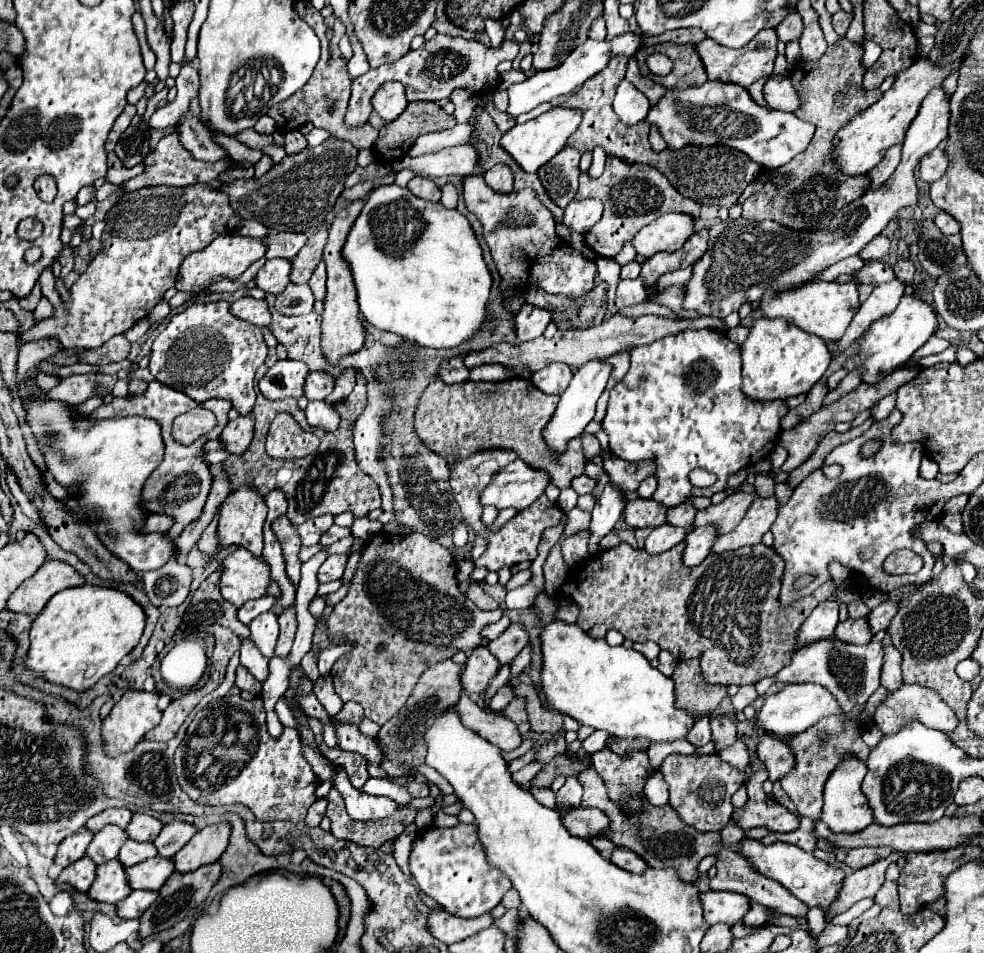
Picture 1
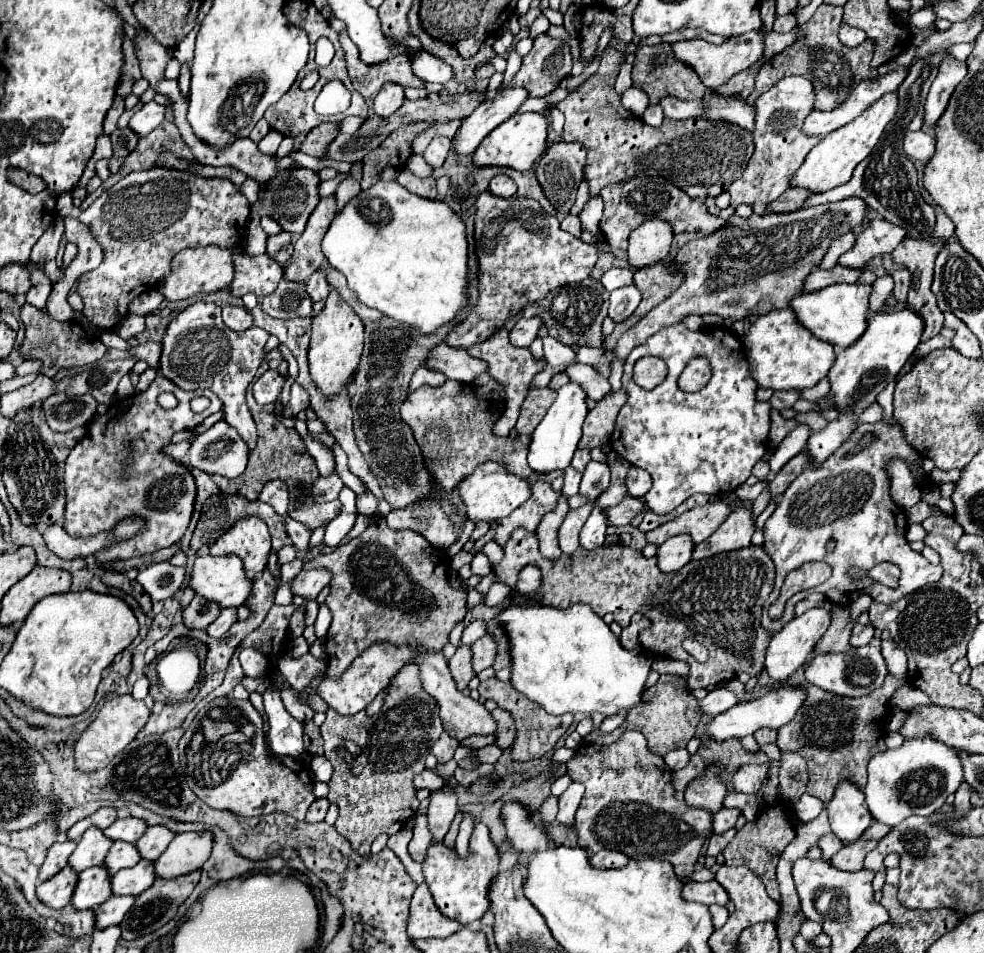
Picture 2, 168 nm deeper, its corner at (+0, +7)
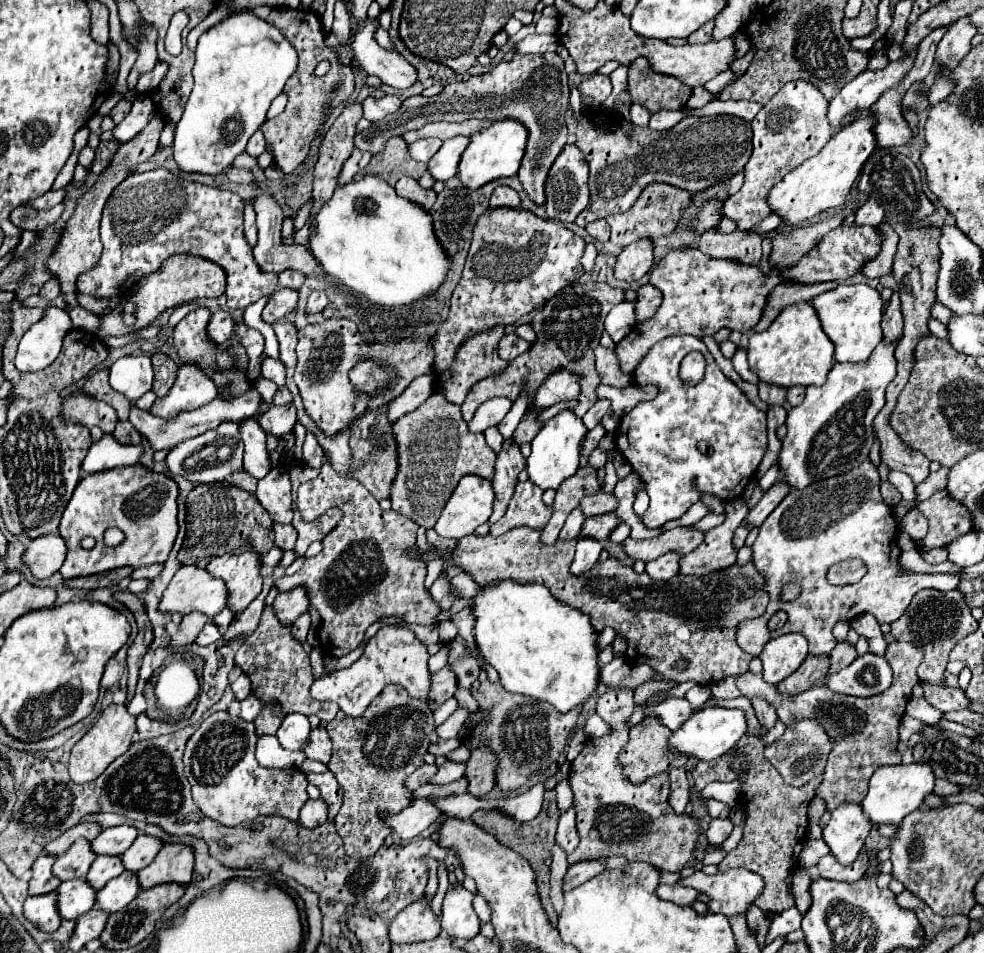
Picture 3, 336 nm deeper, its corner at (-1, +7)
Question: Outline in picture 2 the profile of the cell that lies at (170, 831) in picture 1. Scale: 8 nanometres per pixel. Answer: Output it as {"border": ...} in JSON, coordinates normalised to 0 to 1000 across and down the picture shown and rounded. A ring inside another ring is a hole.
{"border":[[[164,866],[149,868],[149,872],[137,885],[137,889],[145,901],[158,903],[158,899],[162,899],[166,895],[166,891],[170,891],[170,887],[174,885],[176,878],[178,878],[178,874],[174,874],[170,868],[164,868]]]}

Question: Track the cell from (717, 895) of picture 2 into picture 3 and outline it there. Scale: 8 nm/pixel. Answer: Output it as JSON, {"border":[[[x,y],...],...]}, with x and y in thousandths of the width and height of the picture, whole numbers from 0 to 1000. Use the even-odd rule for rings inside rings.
{"border":[[[691,927],[687,929],[671,929],[667,933],[669,941],[671,943],[677,943],[677,945],[683,945],[687,950],[703,950],[705,945],[709,945],[709,939],[711,935],[709,933],[703,933],[703,931],[695,931]]]}

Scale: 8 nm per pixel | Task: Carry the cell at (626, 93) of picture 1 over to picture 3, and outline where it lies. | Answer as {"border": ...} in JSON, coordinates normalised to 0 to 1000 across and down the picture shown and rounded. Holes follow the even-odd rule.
{"border":[[[646,108],[640,110],[640,127],[644,131],[657,133],[659,131],[659,125],[661,125],[661,119],[659,119],[659,114],[654,114],[654,110],[646,110]]]}

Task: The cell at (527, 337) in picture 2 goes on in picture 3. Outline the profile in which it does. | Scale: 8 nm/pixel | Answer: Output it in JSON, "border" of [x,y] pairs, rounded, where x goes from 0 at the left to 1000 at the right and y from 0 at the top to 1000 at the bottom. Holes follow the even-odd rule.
{"border":[[[518,349],[518,352],[512,352],[508,362],[506,362],[506,373],[514,379],[520,379],[524,373],[530,373],[533,368],[537,368],[541,364],[541,360],[528,356],[524,349]]]}

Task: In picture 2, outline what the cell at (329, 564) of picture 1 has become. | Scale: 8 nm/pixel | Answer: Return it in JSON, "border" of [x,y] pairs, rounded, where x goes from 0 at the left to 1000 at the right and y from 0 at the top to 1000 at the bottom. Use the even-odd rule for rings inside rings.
{"border":[[[316,597],[316,599],[306,599],[298,612],[296,612],[296,624],[298,626],[308,626],[312,631],[320,629],[326,618],[336,610],[336,601],[332,597]]]}

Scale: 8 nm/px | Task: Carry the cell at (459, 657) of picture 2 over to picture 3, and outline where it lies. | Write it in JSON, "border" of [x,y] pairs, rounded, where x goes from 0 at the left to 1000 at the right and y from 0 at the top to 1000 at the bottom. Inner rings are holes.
{"border":[[[451,700],[439,708],[439,725],[437,725],[437,742],[445,742],[451,736],[455,736],[463,725],[463,708],[459,706],[459,700]]]}

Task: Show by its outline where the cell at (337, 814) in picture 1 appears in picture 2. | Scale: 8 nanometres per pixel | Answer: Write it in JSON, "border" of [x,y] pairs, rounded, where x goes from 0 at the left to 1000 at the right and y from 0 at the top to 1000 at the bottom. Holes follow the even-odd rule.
{"border":[[[412,698],[399,710],[383,750],[365,746],[363,750],[349,752],[334,744],[326,767],[326,773],[330,775],[330,794],[340,807],[332,834],[332,838],[345,847],[340,870],[357,885],[361,895],[375,899],[377,885],[383,876],[408,872],[424,853],[426,841],[422,836],[420,815],[432,807],[432,794],[450,769],[446,742],[440,731],[430,727],[430,721],[426,719],[426,702],[422,702],[422,698]],[[351,775],[367,784],[367,790],[359,792],[357,803],[342,790],[342,786],[351,786]]]}

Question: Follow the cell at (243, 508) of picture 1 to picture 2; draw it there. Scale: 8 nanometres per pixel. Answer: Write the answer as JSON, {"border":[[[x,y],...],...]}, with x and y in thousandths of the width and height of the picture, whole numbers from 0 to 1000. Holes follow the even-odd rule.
{"border":[[[261,542],[245,545],[235,557],[231,557],[218,572],[214,582],[241,582],[247,589],[251,608],[259,610],[261,603],[271,595],[275,580],[275,563],[271,551]]]}

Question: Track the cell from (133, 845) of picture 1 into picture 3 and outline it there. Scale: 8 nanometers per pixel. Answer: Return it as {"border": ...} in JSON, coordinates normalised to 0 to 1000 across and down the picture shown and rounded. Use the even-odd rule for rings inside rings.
{"border":[[[98,899],[89,918],[87,918],[87,924],[96,931],[96,933],[104,933],[112,922],[120,920],[122,916],[126,916],[126,908],[122,906],[122,899]]]}

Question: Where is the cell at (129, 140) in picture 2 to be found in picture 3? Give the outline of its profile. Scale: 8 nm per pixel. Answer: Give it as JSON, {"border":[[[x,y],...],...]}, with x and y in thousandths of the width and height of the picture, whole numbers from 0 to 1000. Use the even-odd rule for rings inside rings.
{"border":[[[118,146],[104,148],[102,154],[100,154],[100,158],[98,158],[98,167],[96,167],[96,173],[93,173],[93,182],[102,184],[108,177],[108,173],[112,173],[112,167],[118,161],[120,154],[122,154],[122,148],[118,148]]]}

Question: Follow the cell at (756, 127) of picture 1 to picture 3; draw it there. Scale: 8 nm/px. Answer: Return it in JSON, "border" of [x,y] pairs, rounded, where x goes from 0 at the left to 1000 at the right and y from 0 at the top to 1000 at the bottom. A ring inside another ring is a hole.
{"border":[[[929,51],[925,58],[921,58],[913,64],[904,64],[894,75],[878,75],[870,83],[860,87],[856,91],[856,95],[843,106],[843,112],[841,112],[841,127],[843,127],[846,135],[856,133],[854,127],[858,127],[858,123],[862,123],[862,119],[876,121],[894,104],[896,98],[900,98],[902,93],[913,89],[917,85],[919,77],[923,77],[923,72],[927,72],[927,62],[931,62],[931,56],[933,56],[933,51]]]}

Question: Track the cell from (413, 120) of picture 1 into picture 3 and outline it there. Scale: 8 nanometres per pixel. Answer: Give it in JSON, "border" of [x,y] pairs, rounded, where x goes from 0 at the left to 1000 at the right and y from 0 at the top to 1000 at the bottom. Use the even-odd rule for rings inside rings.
{"border":[[[398,144],[392,150],[392,156],[388,161],[382,161],[376,169],[376,173],[366,179],[362,186],[386,186],[396,194],[402,194],[402,190],[407,186],[419,186],[419,188],[427,188],[427,184],[431,182],[433,173],[427,173],[425,169],[419,169],[417,161],[415,161],[415,150],[409,144]]]}

